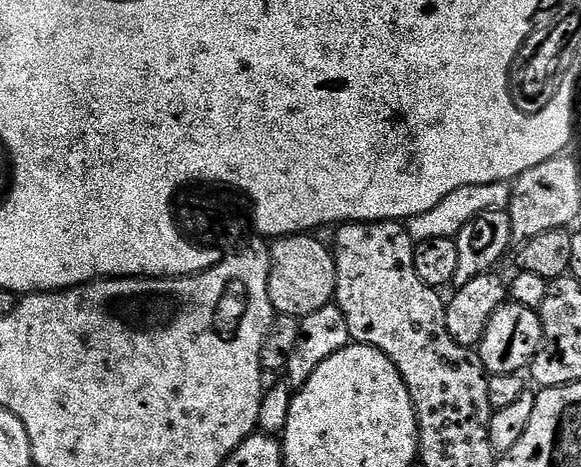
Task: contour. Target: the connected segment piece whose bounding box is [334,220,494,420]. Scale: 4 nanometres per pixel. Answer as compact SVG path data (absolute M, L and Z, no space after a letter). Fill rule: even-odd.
M394 220L345 222L335 229L336 295L335 303L344 311L352 340L384 352L394 362L408 387L416 416L492 416L488 389L489 372L473 349L454 342L446 326L446 300L437 289L418 278L414 266L416 244L403 223Z

